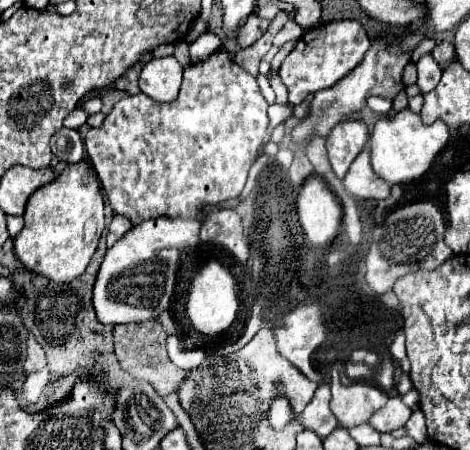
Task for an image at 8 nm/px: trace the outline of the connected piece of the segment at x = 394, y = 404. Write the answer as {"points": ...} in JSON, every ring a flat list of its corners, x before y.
{"points":[[396,396,396,398,390,398,386,402,386,406,376,410,370,416,368,424,378,432,394,432,406,424,410,414,412,414,412,410,402,402,400,396]]}

